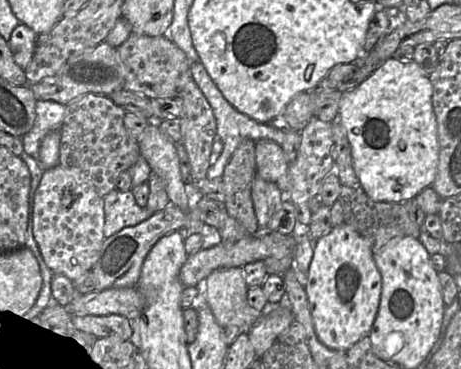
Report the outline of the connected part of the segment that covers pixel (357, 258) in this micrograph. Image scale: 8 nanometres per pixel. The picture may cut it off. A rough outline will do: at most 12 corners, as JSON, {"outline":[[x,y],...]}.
{"outline":[[349,225],[316,242],[305,287],[319,341],[369,336],[382,277]]}

